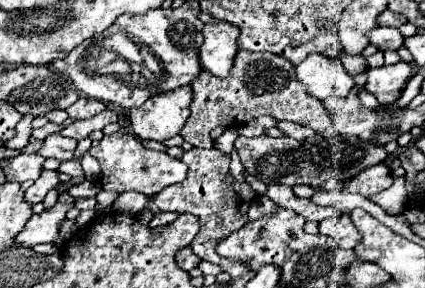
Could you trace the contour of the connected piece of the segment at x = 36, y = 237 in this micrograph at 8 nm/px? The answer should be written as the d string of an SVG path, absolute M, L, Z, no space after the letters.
M62 192L58 196L56 206L52 210L44 210L40 214L34 214L28 220L26 228L18 234L16 240L22 246L30 246L30 248L36 246L36 244L46 244L46 242L62 248L64 244L62 244L62 238L60 238L60 228L66 220L66 212L70 208L74 208L74 202L76 202L76 198L72 198L68 192Z

